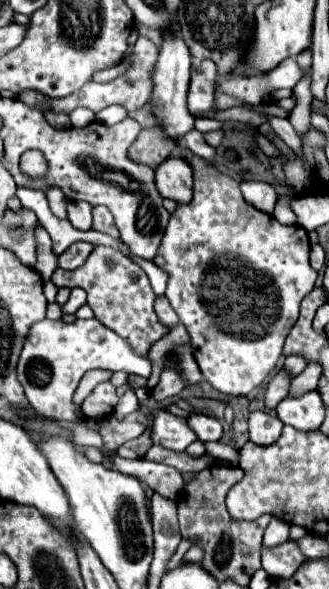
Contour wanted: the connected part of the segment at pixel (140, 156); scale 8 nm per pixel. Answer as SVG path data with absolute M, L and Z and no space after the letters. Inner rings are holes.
M154 126L150 130L140 132L140 136L128 148L128 158L132 162L146 164L152 170L156 170L170 156L170 150L174 150L174 148L176 148L176 142L168 140L160 132L160 126Z

